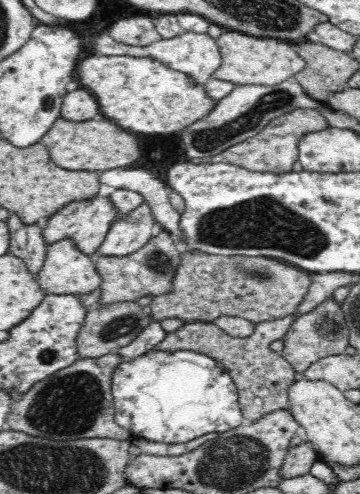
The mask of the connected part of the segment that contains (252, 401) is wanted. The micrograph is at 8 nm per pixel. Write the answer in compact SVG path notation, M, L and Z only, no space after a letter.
M292 314L281 319L264 321L256 325L254 334L248 338L230 337L215 324L184 324L179 330L166 334L166 337L150 351L190 350L205 354L220 362L222 368L230 375L238 389L239 406L246 422L258 420L261 416L289 409L289 386L293 384L294 369L280 353L272 351L269 345L281 340L289 332L293 322L300 314Z

